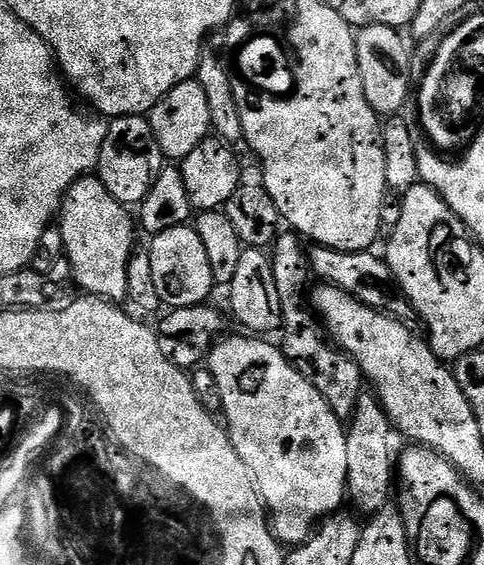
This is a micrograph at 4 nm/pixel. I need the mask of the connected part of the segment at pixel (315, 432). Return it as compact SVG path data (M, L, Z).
M240 334L213 344L207 369L219 385L229 440L253 476L271 516L273 534L282 545L296 545L312 536L318 521L340 512L341 502L346 502L346 424L286 361L280 346Z

